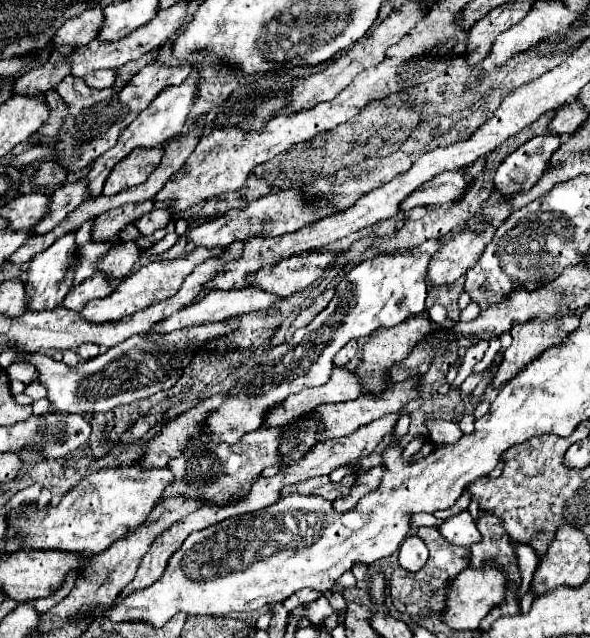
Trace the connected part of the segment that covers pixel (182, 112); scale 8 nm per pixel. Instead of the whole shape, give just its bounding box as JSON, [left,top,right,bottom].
[87,71,197,197]

